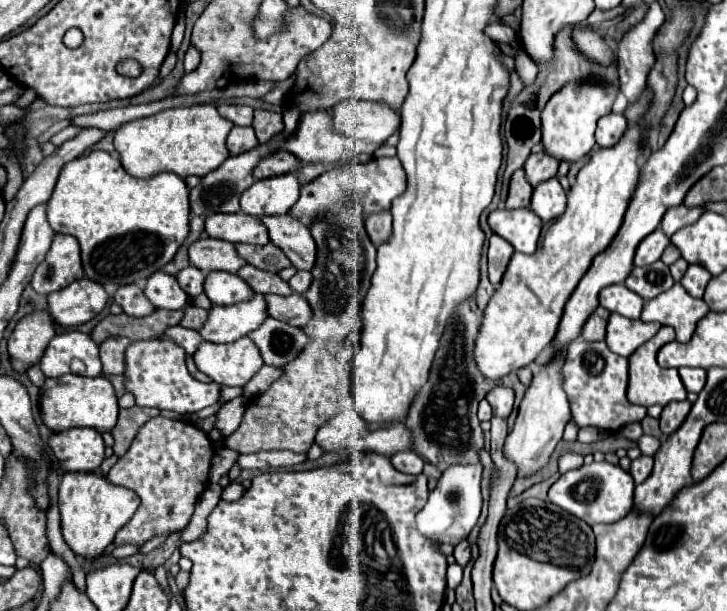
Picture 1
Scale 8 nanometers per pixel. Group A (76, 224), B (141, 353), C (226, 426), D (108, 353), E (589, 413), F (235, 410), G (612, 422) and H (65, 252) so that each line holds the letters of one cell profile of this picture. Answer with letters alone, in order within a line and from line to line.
A
B
C F
D
E G
H

